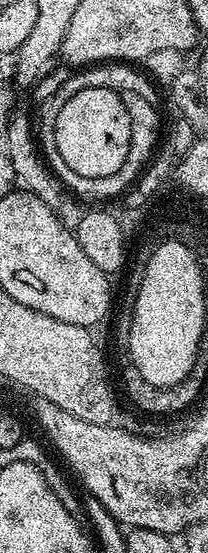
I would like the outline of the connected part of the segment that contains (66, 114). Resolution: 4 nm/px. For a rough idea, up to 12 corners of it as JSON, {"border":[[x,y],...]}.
{"border":[[90,86],[52,117],[52,147],[83,178],[131,146],[121,92]]}

